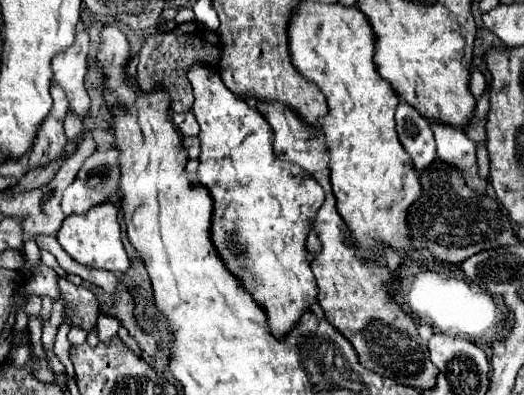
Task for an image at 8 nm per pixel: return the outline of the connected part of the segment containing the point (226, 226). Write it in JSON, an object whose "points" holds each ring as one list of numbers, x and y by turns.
{"points":[[195,63,189,69,187,79,195,95,193,113,197,117,197,123,201,125,199,131,201,165,195,183,205,185,213,197,213,221,211,221,213,245,221,255,221,259,225,261,227,269,243,281,245,289,265,309,269,317,271,333,275,337,283,337,285,333,289,333,289,329,293,329,301,313,309,311,311,303,317,299,317,283,309,267,305,237,311,231,311,219,315,211,321,207,325,193,307,171,275,157,271,147,273,129,269,127,267,119,255,107,249,107,243,99,233,95,223,85,213,65]]}

